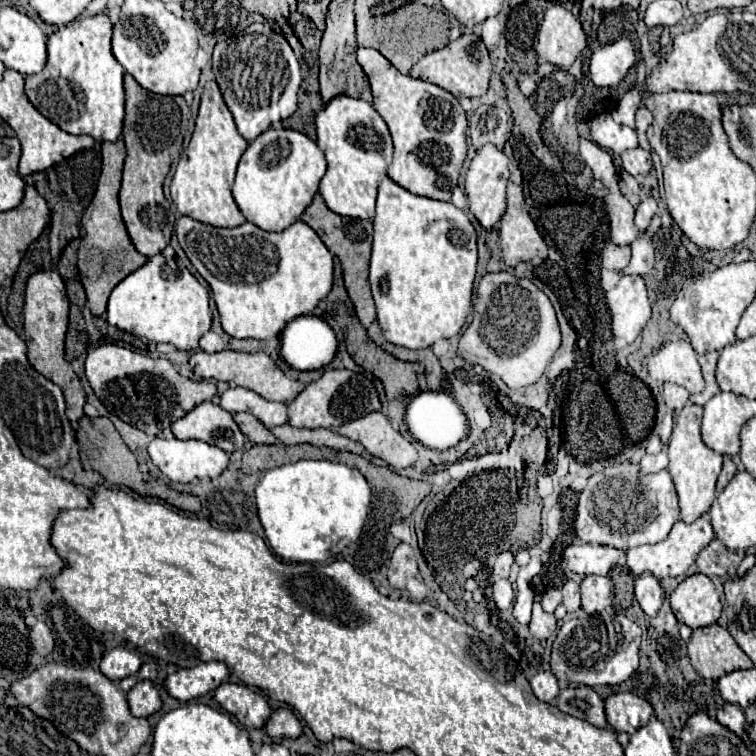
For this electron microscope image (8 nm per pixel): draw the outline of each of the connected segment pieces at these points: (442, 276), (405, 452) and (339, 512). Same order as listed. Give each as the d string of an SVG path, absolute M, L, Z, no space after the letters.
M385 176L379 184L377 216L373 218L369 283L377 306L377 320L387 342L411 350L427 348L441 338L459 334L471 310L471 292L477 268L477 232L469 216L451 202L411 194Z
M371 412L359 420L347 422L337 432L361 442L367 452L385 460L395 470L409 468L417 460L415 446L405 440L381 412Z
M299 460L295 464L267 470L255 488L255 494L259 520L263 524L269 546L275 554L293 562L325 562L355 542L365 526L371 502L371 488L365 476L355 468L347 468L329 460Z

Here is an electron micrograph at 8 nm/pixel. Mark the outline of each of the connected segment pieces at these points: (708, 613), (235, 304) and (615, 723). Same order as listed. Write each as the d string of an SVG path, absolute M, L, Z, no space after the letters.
M705 574L687 576L671 592L671 608L677 620L689 628L711 626L721 616L719 594Z
M181 216L177 236L195 270L211 286L221 326L231 338L267 340L281 334L293 318L311 314L333 286L333 254L321 242L317 232L303 220L297 220L283 232L265 232L251 222L245 222L237 228L215 228L189 216Z
M631 692L609 696L605 700L605 712L607 712L607 722L615 730L629 734L633 734L637 728L647 724L647 720L655 714L653 706L645 698L639 698Z

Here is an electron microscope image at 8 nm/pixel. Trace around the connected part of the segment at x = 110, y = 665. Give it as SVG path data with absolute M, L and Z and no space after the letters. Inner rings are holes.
M113 648L109 654L103 656L99 670L105 674L111 682L119 682L127 676L137 674L141 668L141 658L125 648Z

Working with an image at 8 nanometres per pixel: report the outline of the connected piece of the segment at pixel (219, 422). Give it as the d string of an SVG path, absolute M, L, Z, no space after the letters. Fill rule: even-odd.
M213 402L199 404L187 416L171 424L171 430L179 440L203 440L225 450L227 454L245 446L245 436L233 416Z

